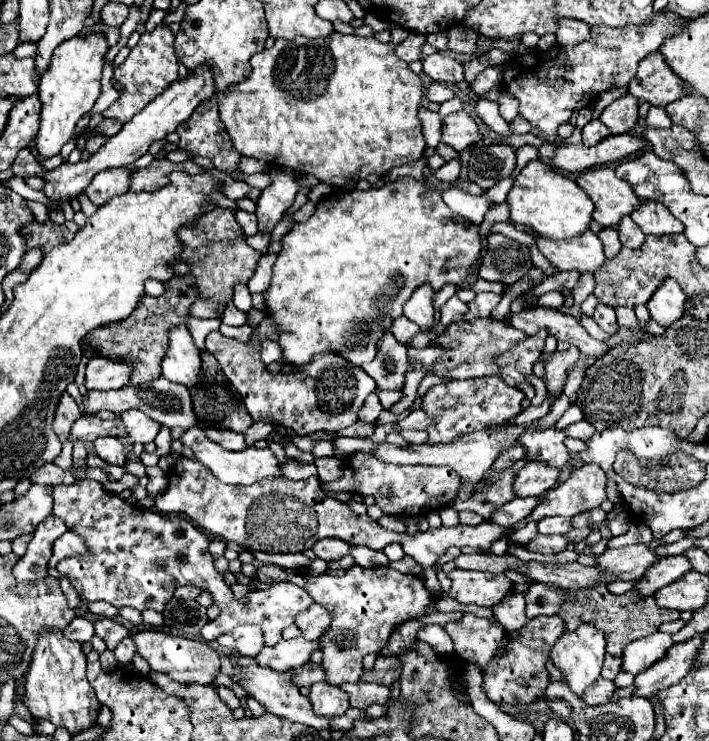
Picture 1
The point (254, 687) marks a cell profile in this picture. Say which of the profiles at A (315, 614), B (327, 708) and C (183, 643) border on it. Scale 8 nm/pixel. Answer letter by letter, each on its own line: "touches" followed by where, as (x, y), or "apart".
A: apart
B: touches (314, 711)
C: touches (219, 663)

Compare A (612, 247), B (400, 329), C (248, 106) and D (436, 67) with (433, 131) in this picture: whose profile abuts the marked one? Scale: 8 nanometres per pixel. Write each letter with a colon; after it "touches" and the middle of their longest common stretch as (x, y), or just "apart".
A: apart
B: apart
C: touches (421, 125)
D: apart

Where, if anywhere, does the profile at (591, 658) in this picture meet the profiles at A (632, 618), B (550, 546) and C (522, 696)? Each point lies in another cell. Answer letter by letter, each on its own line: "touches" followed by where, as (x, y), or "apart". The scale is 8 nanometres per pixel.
A: touches (597, 629)
B: apart
C: touches (555, 642)

